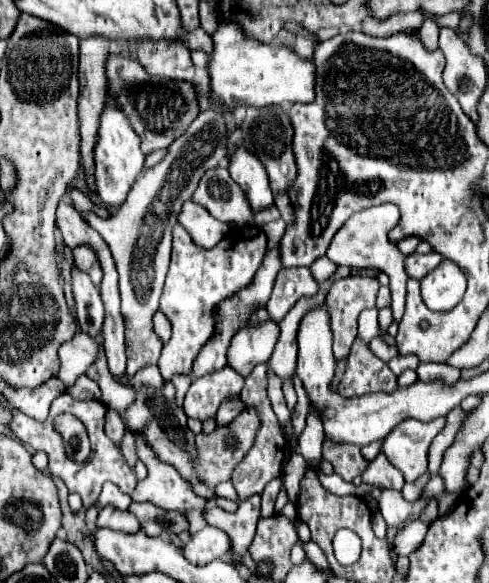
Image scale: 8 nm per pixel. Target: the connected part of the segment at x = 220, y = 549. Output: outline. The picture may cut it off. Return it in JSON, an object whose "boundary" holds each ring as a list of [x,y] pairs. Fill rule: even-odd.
{"boundary":[[[207,525],[205,529],[191,533],[181,551],[185,551],[185,559],[189,559],[191,563],[209,563],[213,559],[225,557],[229,553],[229,545],[231,541],[225,531]]]}

